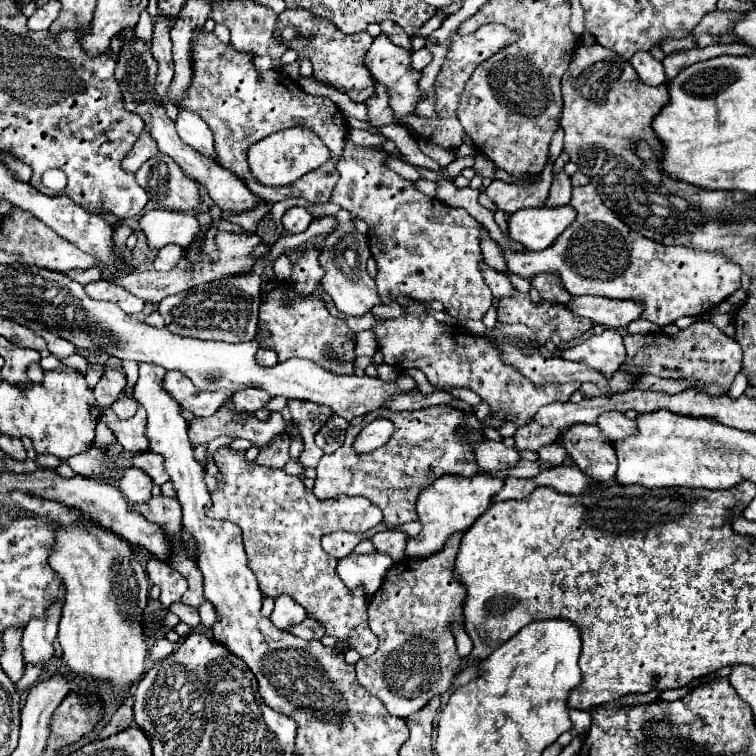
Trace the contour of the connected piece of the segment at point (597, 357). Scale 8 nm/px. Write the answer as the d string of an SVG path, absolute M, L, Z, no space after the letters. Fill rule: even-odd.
M606 329L602 335L592 335L582 345L562 351L562 357L568 361L584 363L606 377L612 377L620 365L626 361L626 349L622 343L622 335Z

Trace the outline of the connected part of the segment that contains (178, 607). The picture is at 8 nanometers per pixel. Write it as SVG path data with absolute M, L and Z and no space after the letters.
M174 603L172 607L168 607L172 613L176 613L184 623L188 623L190 627L198 627L200 625L200 617L198 617L198 609L184 605L184 603Z

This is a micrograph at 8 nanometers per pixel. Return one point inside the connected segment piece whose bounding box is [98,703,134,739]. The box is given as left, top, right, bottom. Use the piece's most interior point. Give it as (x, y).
(123, 718)

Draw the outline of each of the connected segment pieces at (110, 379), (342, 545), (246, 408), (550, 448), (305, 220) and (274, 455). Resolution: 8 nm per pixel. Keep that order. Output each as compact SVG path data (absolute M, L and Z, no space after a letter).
M106 369L106 373L102 375L102 379L98 381L98 385L94 387L94 395L100 407L110 407L118 395L122 393L126 385L126 375L122 371L116 369Z
M336 531L336 533L330 533L322 539L322 547L336 559L344 559L348 557L354 547L366 539L366 533L344 533L344 531Z
M242 389L242 391L236 391L228 401L232 403L236 413L250 413L252 415L256 409L264 407L270 401L270 397L260 389Z
M550 443L550 445L544 445L538 449L540 453L540 459L542 461L548 461L552 465L560 465L564 459L566 459L566 451L562 449L562 445L558 443Z
M292 207L284 213L282 223L288 233L302 233L312 223L312 215L304 207Z
M281 433L263 448L259 448L258 463L266 467L284 467L289 455L290 438L286 433Z

